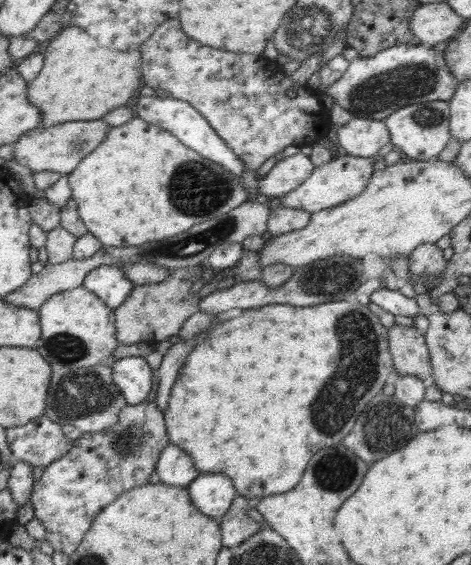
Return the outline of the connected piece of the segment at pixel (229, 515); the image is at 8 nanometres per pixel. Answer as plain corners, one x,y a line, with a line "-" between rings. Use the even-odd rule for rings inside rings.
237,495
228,512
220,518
219,525
223,546
229,548
238,546
261,529
260,523
247,515
251,502
246,497

